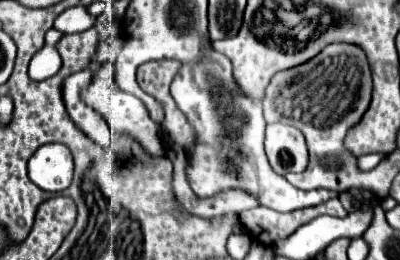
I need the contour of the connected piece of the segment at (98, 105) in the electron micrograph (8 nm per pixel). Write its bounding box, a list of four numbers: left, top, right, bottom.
[82,62,166,156]

